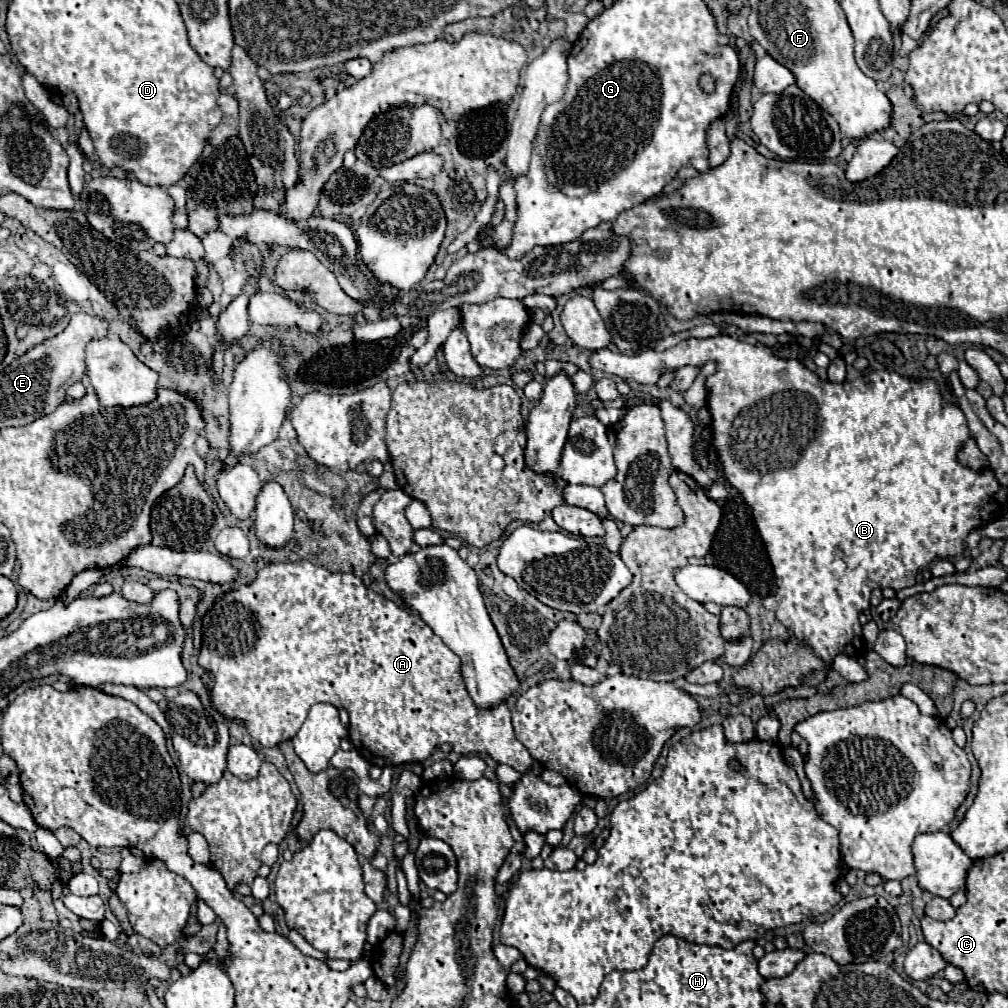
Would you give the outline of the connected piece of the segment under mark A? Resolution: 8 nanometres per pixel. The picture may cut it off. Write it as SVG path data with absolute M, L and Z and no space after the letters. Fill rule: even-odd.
M308 560L270 562L258 570L252 584L220 594L202 618L202 624L204 640L198 664L214 676L212 704L226 718L244 722L248 734L264 748L292 740L306 720L308 710L318 702L326 702L348 712L348 732L354 750L378 768L424 762L434 748L444 742L452 744L460 756L486 752L498 764L506 764L520 774L526 774L538 764L516 740L508 704L498 702L490 708L476 706L464 686L460 658L416 612L408 612L366 588L354 574L330 572ZM258 610L264 610L264 622ZM228 620L234 622L234 626L226 634L224 624L230 624Z

